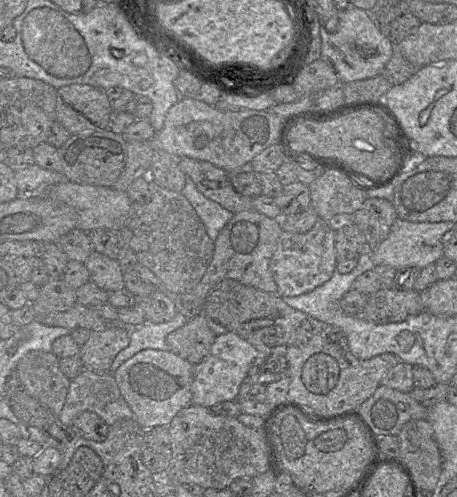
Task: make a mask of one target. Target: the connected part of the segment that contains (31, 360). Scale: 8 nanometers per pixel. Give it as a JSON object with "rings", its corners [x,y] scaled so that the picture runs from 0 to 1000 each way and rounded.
{"rings":[[[66,706],[35,736],[39,757],[59,789],[129,837],[144,807],[153,767],[129,738],[118,710]]]}

